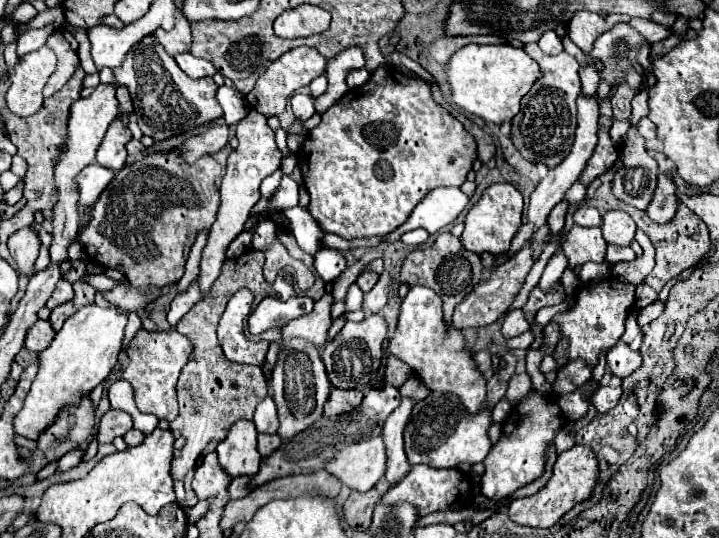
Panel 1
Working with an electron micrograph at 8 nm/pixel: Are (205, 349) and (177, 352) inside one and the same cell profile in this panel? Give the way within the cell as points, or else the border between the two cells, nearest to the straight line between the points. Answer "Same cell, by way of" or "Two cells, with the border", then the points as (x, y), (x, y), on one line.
Two cells, with the border (170, 422), (179, 415), (177, 382), (180, 373), (189, 363), (195, 349), (192, 341), (185, 335), (178, 333), (176, 328)

